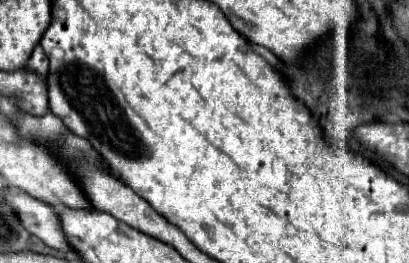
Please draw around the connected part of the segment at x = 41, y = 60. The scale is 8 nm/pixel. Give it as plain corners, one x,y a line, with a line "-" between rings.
36,46
26,68
32,68
32,72
36,72
38,76
46,76
48,74
48,58
46,54
42,52
42,46

